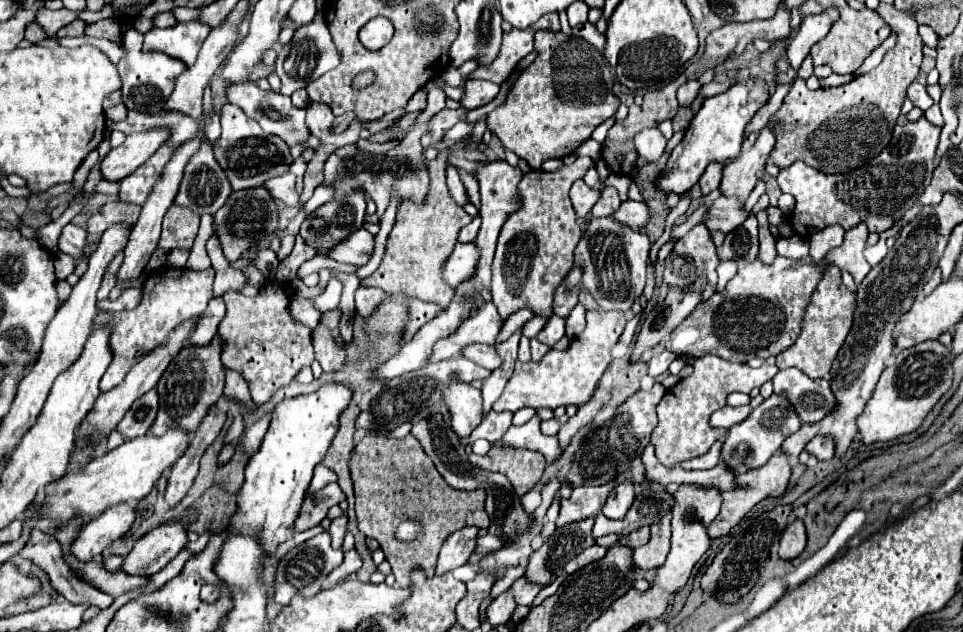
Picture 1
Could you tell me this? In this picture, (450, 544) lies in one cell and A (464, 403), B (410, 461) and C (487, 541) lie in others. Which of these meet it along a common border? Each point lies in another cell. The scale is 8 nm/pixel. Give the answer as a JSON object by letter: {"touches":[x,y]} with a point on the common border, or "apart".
{"A":"apart","B":{"touches":[449,536]},"C":{"touches":[475,545]}}

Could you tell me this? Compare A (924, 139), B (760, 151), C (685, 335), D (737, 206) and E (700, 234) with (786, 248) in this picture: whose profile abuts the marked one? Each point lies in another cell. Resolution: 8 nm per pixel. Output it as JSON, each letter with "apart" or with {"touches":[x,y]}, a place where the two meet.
{"A":{"touches":[801,236]},"B":"apart","C":{"touches":[793,258]},"D":"apart","E":"apart"}

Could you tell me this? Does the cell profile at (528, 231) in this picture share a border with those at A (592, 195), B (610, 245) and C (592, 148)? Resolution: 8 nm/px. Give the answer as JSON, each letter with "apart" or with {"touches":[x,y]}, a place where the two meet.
{"A":{"touches":[571,200]},"B":{"touches":[554,296]},"C":{"touches":[587,156]}}

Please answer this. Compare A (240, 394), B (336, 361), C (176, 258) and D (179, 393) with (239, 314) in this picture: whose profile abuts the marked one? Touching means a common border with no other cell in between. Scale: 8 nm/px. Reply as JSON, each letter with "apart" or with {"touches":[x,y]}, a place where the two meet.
{"A":{"touches":[244,380]},"B":{"touches":[312,345]},"C":"apart","D":{"touches":[221,351]}}

